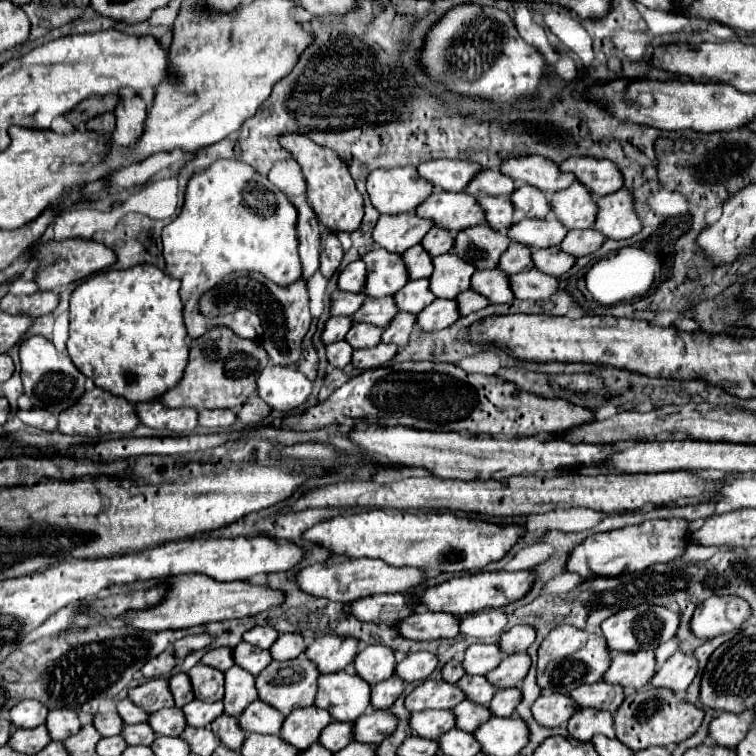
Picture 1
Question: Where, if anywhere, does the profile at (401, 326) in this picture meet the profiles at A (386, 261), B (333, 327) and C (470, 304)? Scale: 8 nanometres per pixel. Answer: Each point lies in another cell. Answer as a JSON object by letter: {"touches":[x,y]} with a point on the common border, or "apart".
{"A":"apart","B":"apart","C":"apart"}

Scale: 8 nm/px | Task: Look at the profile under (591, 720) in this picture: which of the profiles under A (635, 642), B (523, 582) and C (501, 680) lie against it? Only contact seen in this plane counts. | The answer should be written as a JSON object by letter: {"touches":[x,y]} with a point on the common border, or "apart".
{"A":"apart","B":"apart","C":"apart"}

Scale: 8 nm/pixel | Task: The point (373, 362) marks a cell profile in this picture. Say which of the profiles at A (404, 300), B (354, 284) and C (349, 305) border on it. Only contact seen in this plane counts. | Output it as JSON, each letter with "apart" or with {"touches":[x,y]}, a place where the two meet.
{"A":"apart","B":"apart","C":"apart"}

